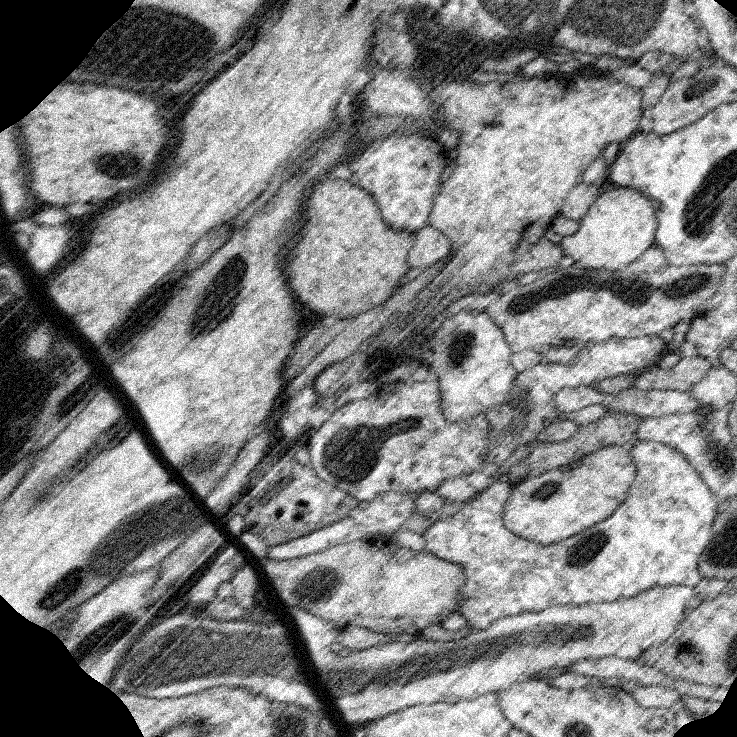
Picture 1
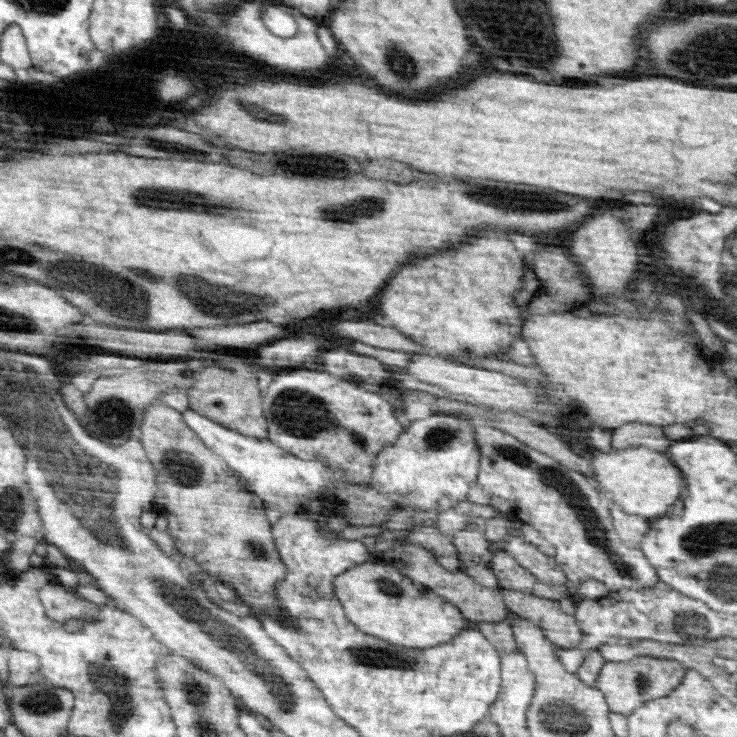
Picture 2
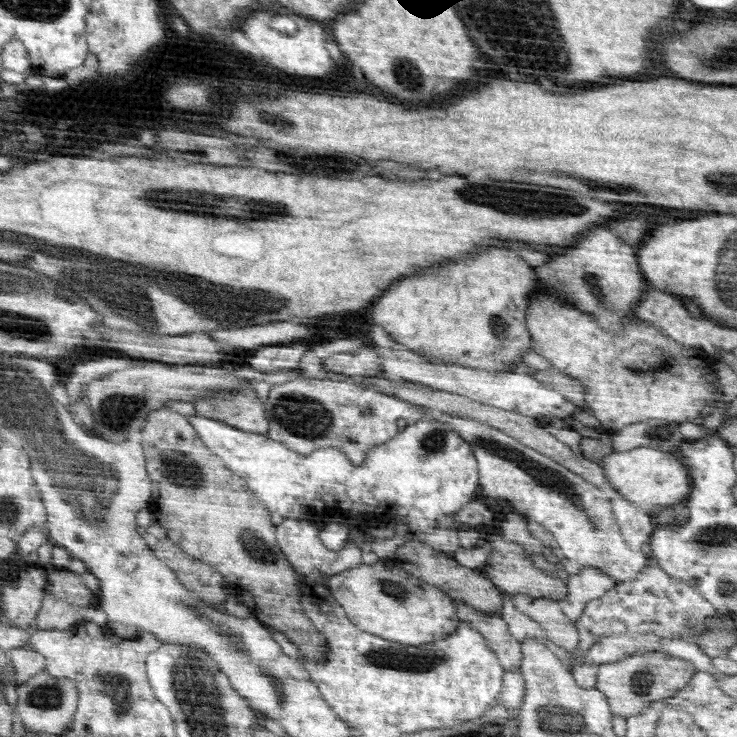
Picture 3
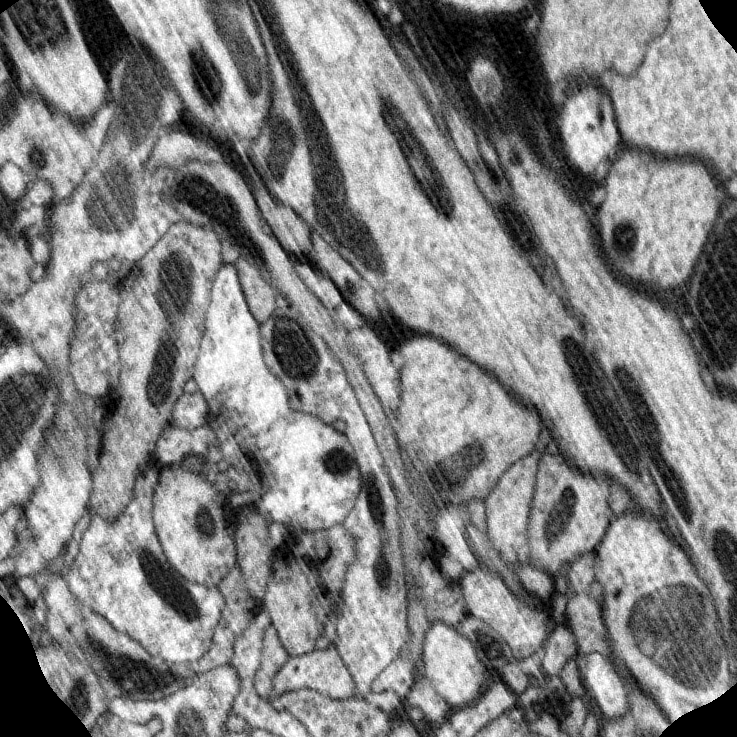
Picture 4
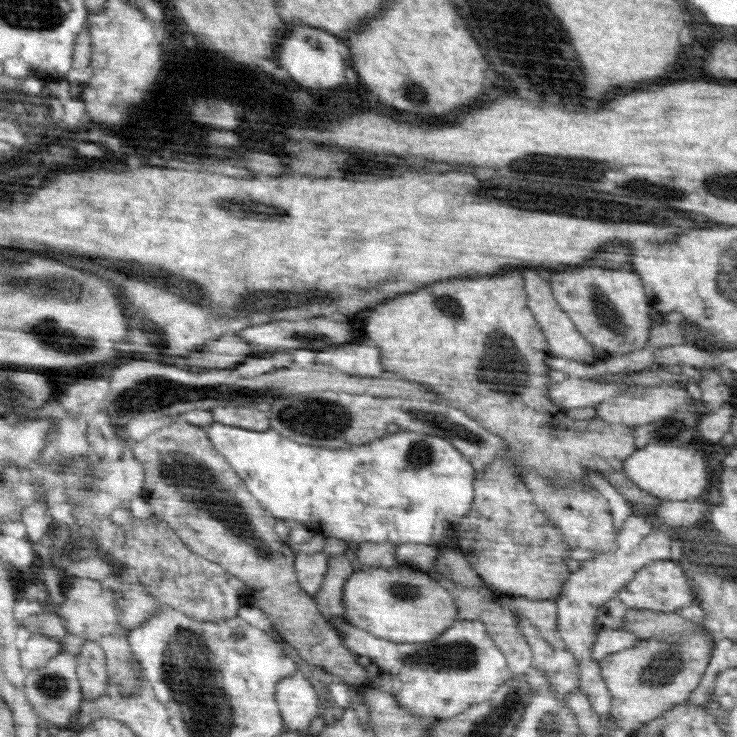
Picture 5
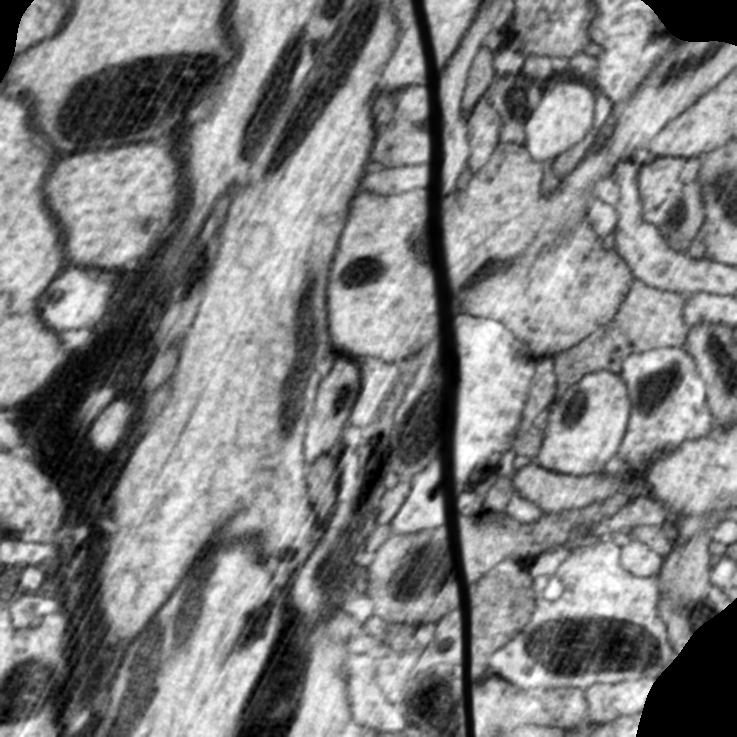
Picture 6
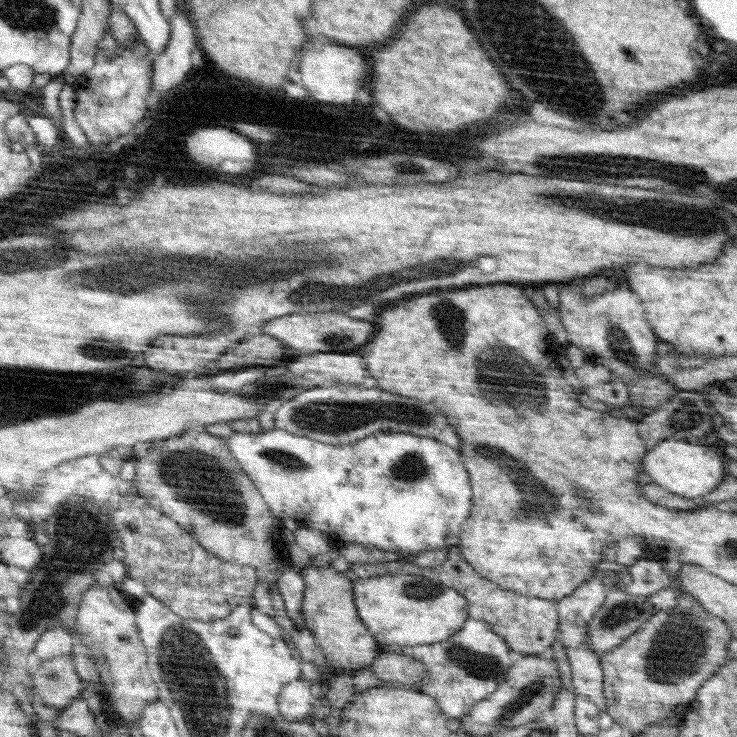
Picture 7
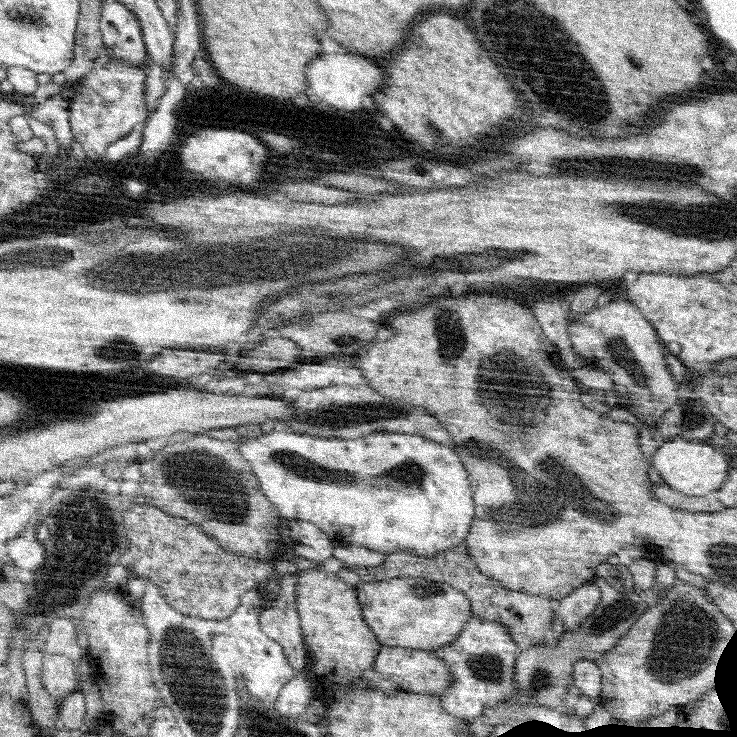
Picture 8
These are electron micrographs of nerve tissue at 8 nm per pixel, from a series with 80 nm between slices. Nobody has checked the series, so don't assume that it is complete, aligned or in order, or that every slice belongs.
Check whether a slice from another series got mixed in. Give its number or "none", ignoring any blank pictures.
none

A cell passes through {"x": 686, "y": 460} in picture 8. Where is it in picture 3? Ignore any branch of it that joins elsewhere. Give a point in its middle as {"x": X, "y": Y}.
{"x": 649, "y": 479}

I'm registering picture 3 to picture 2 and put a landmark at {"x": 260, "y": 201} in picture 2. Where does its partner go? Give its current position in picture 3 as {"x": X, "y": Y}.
{"x": 260, "y": 201}

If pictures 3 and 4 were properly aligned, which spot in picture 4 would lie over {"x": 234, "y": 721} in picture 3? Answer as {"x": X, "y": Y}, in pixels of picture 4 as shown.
{"x": 4, "y": 465}

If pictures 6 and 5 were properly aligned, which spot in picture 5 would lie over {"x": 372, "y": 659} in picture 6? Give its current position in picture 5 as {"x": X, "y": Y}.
{"x": 94, "y": 467}

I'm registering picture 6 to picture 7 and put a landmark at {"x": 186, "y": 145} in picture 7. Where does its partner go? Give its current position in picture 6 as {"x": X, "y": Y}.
{"x": 100, "y": 456}

